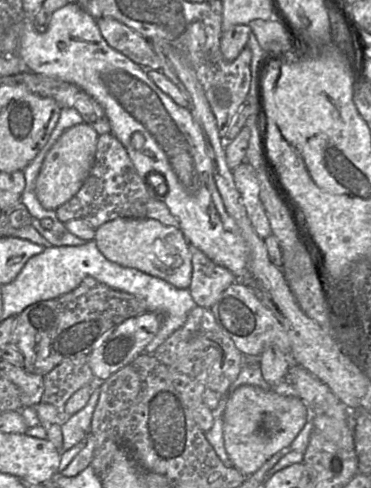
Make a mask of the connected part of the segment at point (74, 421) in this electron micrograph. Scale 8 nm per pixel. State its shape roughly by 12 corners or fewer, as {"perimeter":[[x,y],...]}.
{"perimeter":[[104,380],[86,406],[62,424],[63,452],[72,449],[90,433],[93,413]]}

